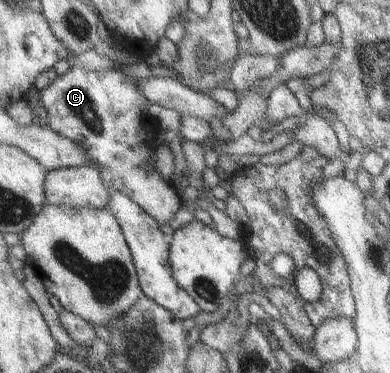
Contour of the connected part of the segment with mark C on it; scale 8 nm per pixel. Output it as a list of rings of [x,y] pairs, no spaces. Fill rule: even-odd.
[[[70,66],[65,74],[39,91],[38,98],[48,117],[47,127],[85,148],[106,188],[123,192],[159,224],[173,217],[181,207],[180,190],[163,180],[153,167],[145,166],[152,145],[141,130],[140,114],[143,118],[149,103],[137,90],[133,78],[114,69],[89,72]]]

